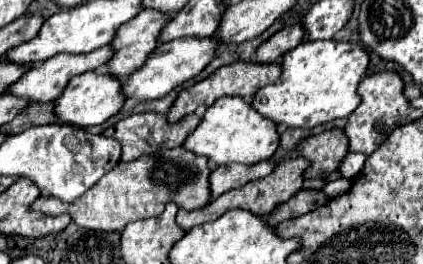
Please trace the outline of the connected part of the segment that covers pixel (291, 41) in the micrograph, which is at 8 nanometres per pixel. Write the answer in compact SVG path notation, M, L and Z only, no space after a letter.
M299 24L295 26L287 26L279 32L275 32L269 40L265 40L257 52L255 52L255 62L259 64L267 64L267 62L275 62L275 58L283 56L285 52L293 50L297 44L303 42L303 28L299 28Z

